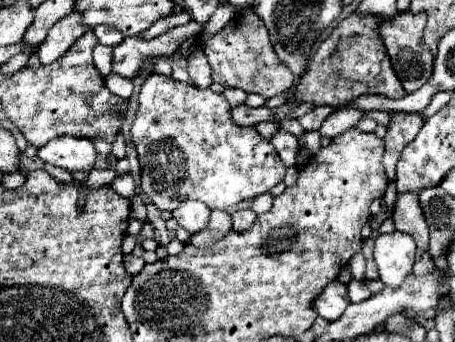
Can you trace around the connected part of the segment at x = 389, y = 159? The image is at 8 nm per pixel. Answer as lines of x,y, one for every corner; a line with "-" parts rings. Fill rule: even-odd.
392,113
392,121
388,123
388,133
384,137
384,167
388,181
396,179
396,163
400,157
400,151
410,139
416,137
420,127
424,125
424,117
420,113

